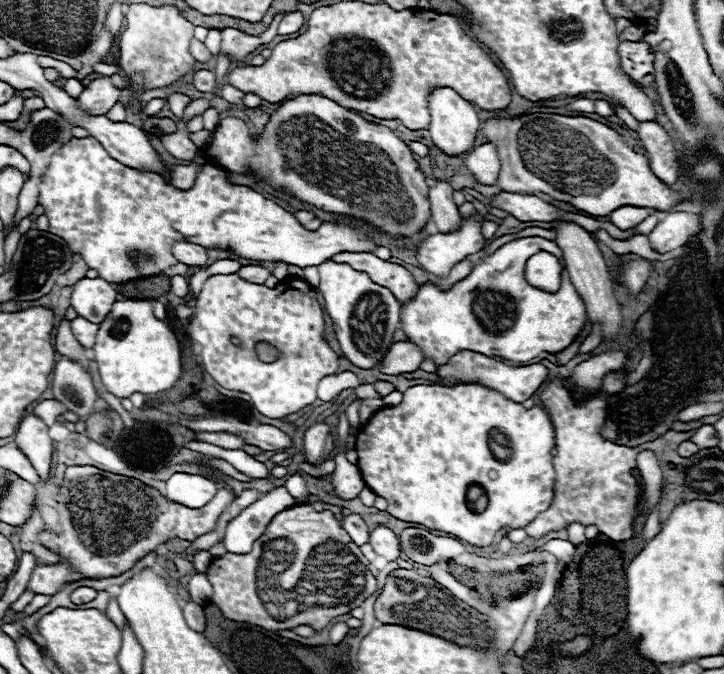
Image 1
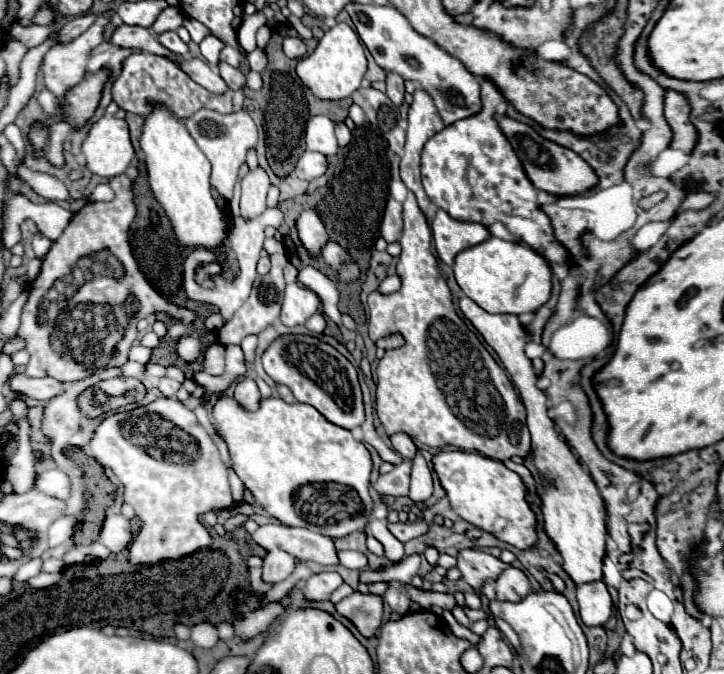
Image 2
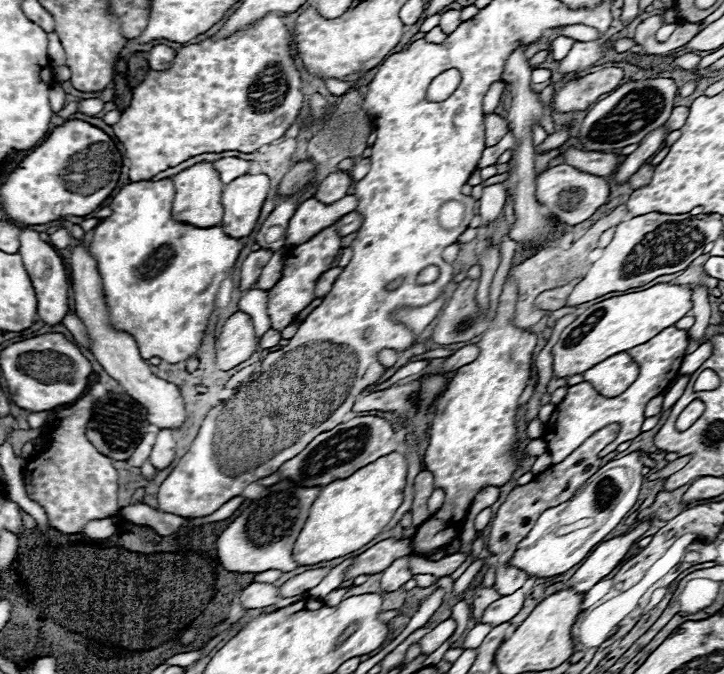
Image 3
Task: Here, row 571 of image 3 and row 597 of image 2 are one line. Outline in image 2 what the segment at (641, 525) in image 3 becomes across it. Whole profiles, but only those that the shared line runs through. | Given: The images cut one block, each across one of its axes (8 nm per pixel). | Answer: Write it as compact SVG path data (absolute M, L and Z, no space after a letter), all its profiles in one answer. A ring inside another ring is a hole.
M604 580L580 584L578 590L578 614L586 626L602 626L610 620L614 602Z

